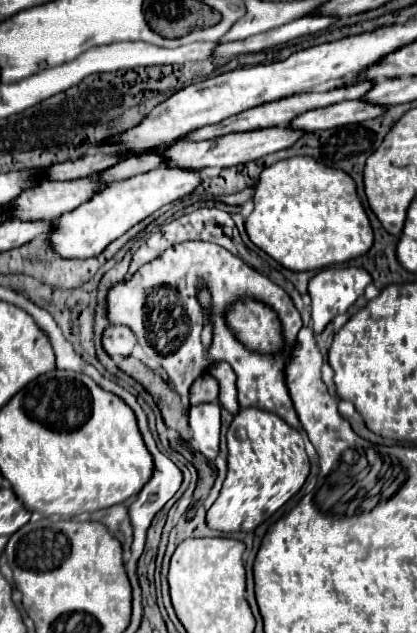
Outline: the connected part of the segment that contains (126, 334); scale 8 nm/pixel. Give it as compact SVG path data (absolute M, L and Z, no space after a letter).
M109 325L103 333L103 347L111 355L111 359L117 363L119 359L125 359L133 353L133 347L137 345L137 337L129 327L121 325Z

